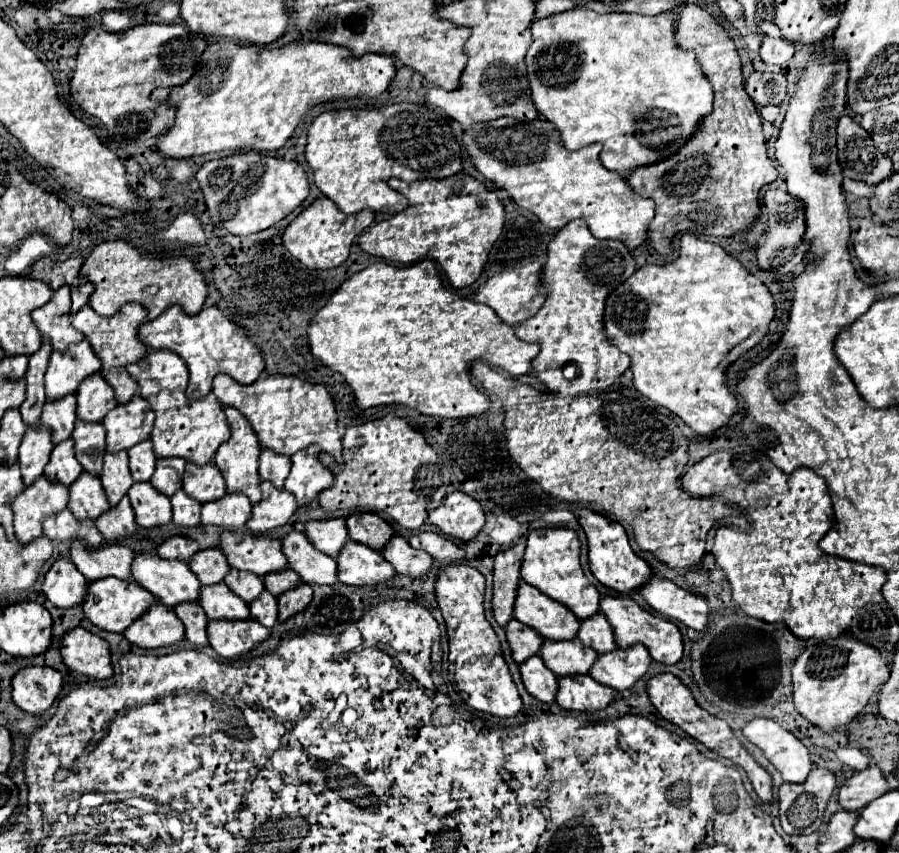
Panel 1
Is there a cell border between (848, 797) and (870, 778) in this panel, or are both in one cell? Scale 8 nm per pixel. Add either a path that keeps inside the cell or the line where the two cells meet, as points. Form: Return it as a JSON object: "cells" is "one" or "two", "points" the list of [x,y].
{"cells":"one","points":[[859,789]]}

